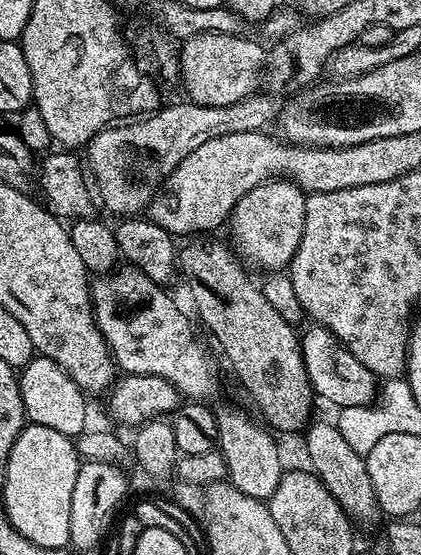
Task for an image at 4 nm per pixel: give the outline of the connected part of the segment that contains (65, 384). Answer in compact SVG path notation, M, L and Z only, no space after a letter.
M33 357L26 366L20 367L19 381L25 416L32 425L55 428L55 432L63 432L72 439L85 433L85 421L89 418L89 410L85 407L86 391L80 390L68 372L59 364L55 364L55 360Z

